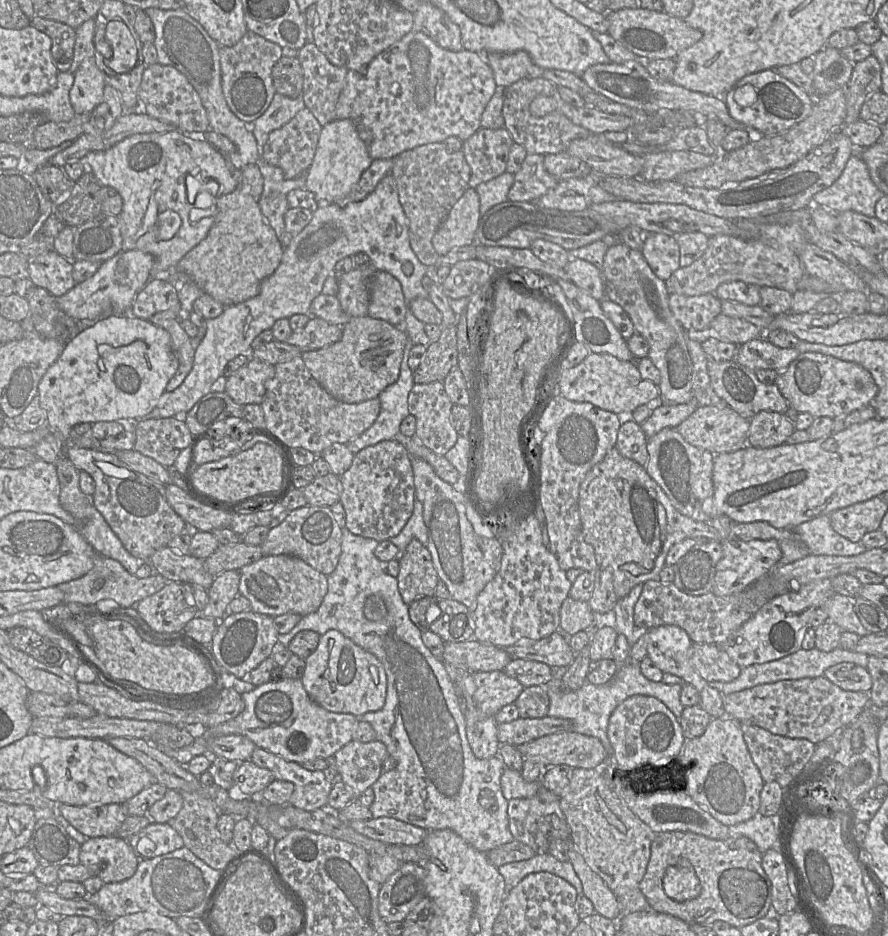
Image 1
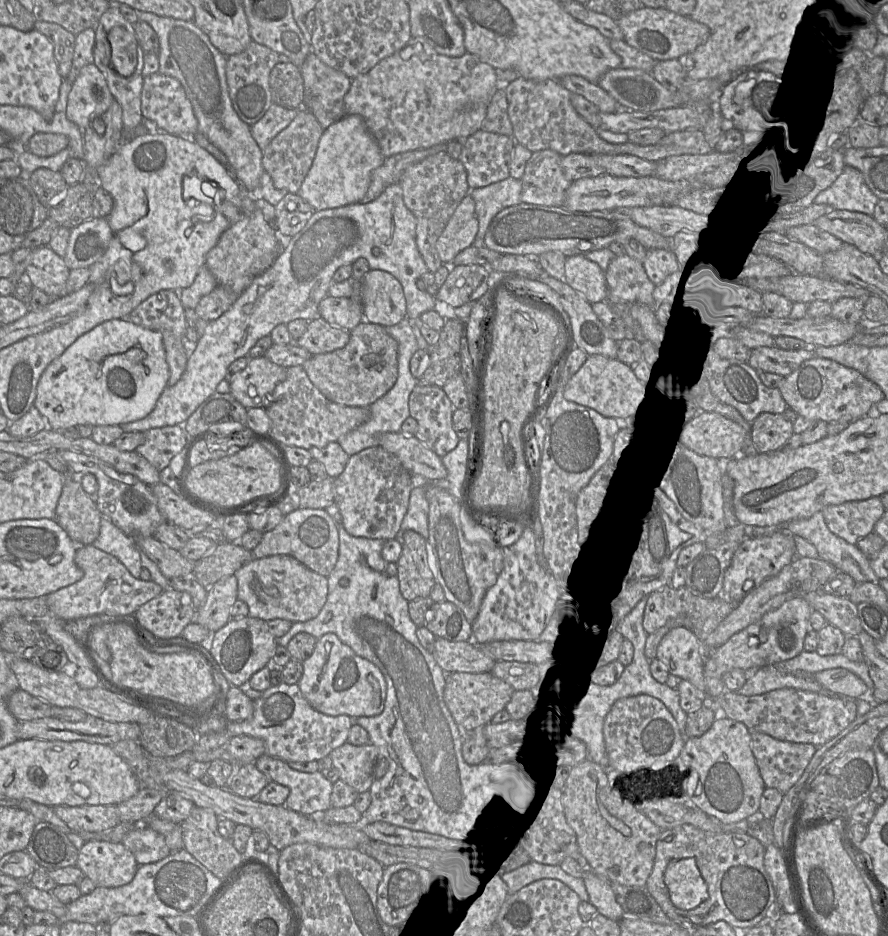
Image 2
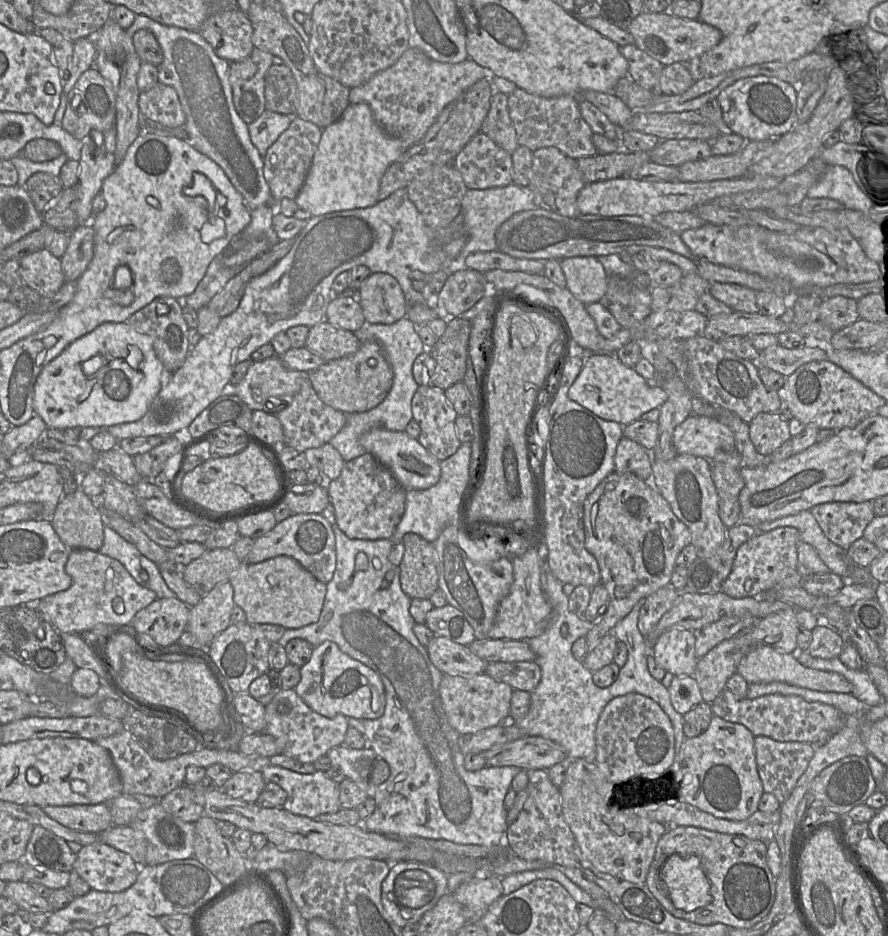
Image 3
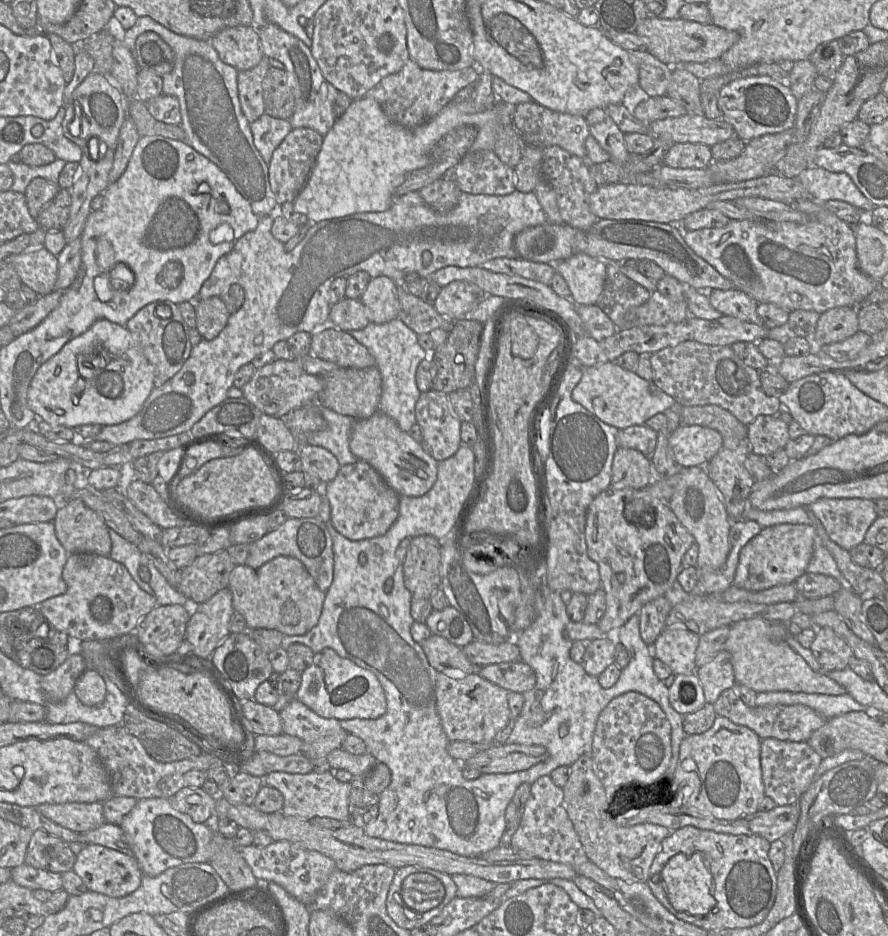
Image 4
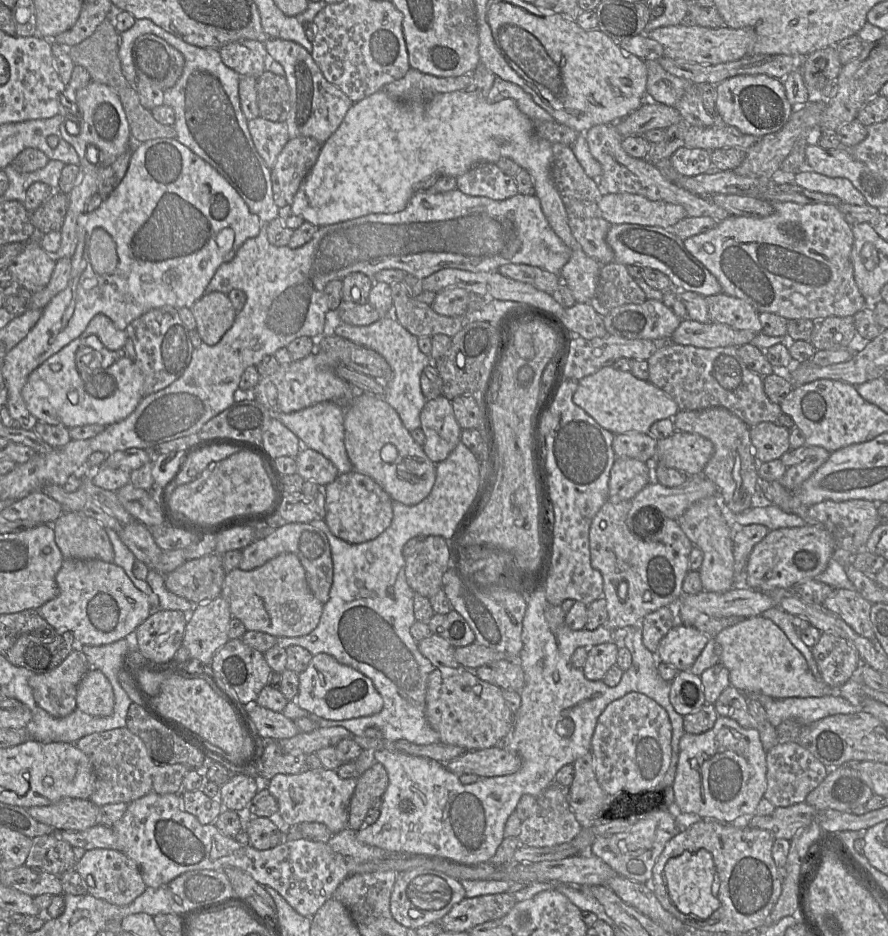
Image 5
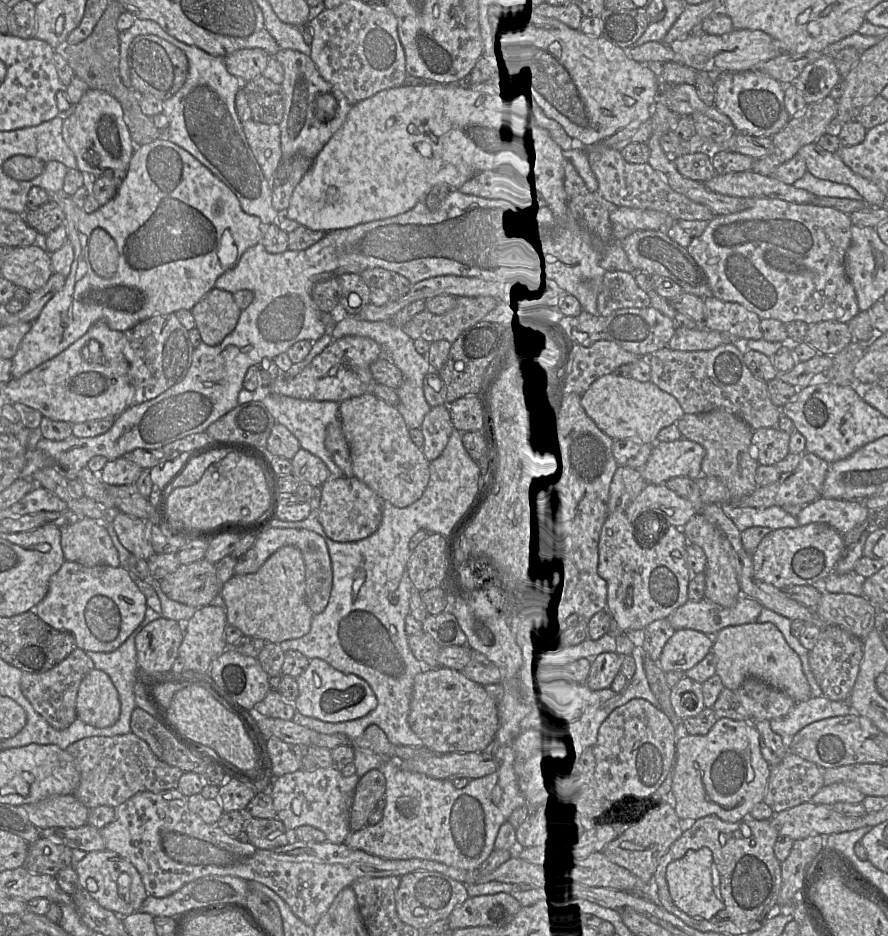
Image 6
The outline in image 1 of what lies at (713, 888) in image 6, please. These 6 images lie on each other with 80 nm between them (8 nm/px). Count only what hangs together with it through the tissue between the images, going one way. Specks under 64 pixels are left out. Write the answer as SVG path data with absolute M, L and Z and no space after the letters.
M673 865L663 876L665 894L676 902L685 902L699 896L701 885L693 867Z

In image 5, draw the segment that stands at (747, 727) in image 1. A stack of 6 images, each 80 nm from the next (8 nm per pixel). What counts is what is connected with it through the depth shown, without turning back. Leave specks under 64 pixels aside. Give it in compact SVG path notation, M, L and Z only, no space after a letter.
M780 741L767 751L766 765L767 787L764 798L774 807L788 807L805 802L808 794L819 786L830 770L795 741Z

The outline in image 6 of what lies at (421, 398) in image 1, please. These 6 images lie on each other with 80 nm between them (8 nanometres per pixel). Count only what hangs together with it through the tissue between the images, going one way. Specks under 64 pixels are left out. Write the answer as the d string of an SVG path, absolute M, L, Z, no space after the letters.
M450 405L432 407L425 415L421 426L421 432L424 435L422 451L429 462L441 455L448 444L453 429Z

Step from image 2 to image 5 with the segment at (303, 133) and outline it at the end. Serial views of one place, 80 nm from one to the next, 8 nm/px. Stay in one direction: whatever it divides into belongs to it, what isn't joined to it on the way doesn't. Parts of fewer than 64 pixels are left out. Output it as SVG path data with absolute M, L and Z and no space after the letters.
M296 137L289 139L280 152L273 168L271 168L271 185L275 204L281 208L292 205L301 183L316 163L322 145L311 137Z

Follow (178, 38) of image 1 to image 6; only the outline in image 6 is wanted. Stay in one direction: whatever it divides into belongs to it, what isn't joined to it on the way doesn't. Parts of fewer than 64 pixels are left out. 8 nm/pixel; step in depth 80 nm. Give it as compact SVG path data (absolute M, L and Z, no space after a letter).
M135 19L129 29L119 33L119 71L127 88L132 88L128 50L131 42L140 35L156 35L181 49L188 59L188 75L183 87L163 101L163 113L169 119L167 140L188 151L224 182L236 195L245 213L258 216L263 224L276 223L279 211L272 205L271 182L265 178L255 159L243 130L243 122L236 112L236 94L243 88L243 83L228 72L224 58L177 40L152 20Z

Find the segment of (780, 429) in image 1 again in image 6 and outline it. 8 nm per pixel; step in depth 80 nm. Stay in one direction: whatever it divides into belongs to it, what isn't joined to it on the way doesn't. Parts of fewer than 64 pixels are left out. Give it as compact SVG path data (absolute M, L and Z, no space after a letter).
M776 427L760 428L753 432L752 449L759 465L775 465L789 453L791 434Z

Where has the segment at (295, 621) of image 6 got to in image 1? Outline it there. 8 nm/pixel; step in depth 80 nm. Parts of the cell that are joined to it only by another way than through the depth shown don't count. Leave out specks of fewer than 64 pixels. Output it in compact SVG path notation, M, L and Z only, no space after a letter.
M291 555L263 556L261 559L243 566L239 571L239 593L250 601L253 612L271 617L287 613L306 616L319 608L328 590L325 574Z

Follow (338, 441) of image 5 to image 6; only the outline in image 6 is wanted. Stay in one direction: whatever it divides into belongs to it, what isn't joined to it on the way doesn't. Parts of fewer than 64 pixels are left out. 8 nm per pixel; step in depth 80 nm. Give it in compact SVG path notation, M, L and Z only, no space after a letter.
M270 393L262 402L275 421L285 426L297 438L302 449L309 451L326 464L332 477L345 477L325 447L326 429L330 423L339 419L338 402L302 400L276 393Z

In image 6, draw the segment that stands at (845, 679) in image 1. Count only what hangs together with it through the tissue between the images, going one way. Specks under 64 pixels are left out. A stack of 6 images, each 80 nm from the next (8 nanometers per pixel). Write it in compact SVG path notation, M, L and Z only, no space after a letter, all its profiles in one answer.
M753 621L729 626L712 637L711 651L716 656L715 673L725 688L735 691L746 678L754 677L786 693L796 703L811 698L810 685L802 670L801 660L774 624Z

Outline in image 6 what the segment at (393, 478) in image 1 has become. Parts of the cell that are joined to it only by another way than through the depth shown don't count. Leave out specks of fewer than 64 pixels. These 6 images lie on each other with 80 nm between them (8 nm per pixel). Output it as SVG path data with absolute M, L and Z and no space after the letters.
M331 477L322 486L318 521L329 538L337 542L354 542L372 535L382 520L383 503L372 489L356 477Z

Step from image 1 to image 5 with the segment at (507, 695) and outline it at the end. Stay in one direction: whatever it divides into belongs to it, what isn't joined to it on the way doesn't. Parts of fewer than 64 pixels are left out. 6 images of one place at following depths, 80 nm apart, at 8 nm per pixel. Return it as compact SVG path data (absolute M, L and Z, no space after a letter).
M435 668L428 676L426 719L439 734L439 742L460 746L468 751L501 744L513 728L513 714L502 695L502 689L481 680L475 670Z

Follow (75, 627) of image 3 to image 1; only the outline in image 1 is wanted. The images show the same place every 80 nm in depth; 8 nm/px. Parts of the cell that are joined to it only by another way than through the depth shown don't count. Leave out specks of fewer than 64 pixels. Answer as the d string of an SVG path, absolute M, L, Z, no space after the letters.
M100 553L94 555L94 566L87 575L57 587L64 593L65 603L96 604L103 599L114 600L120 608L134 607L140 600L158 592L168 583L162 575L155 573L147 578L138 578L130 574L120 562L105 557Z

